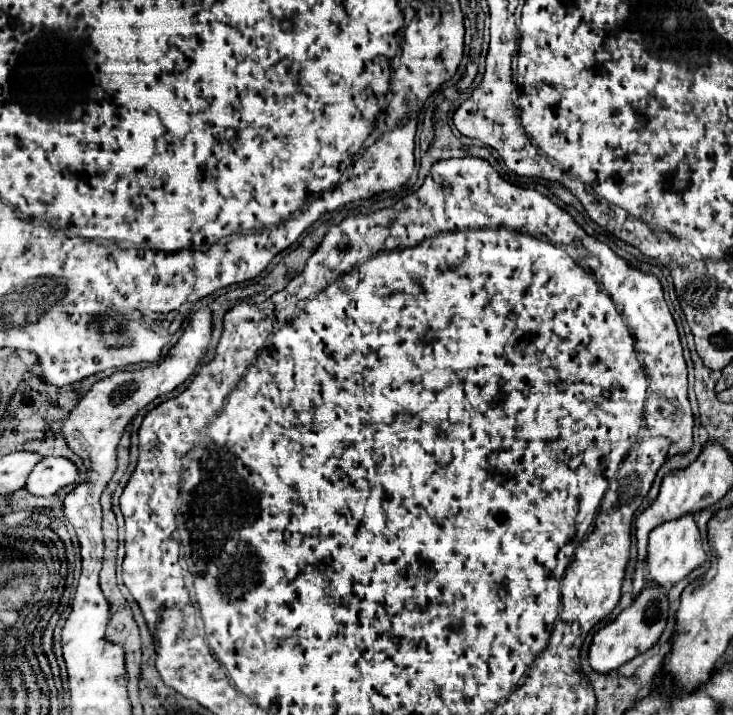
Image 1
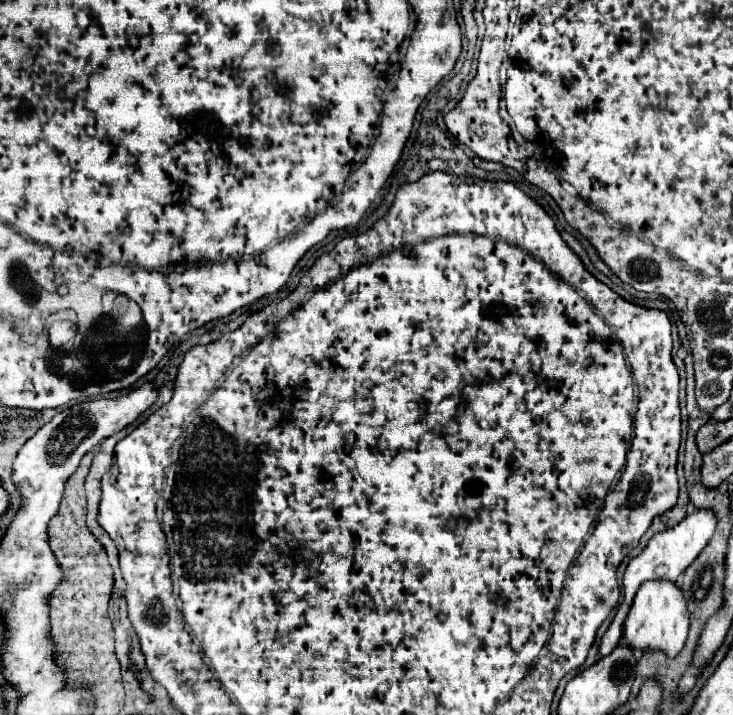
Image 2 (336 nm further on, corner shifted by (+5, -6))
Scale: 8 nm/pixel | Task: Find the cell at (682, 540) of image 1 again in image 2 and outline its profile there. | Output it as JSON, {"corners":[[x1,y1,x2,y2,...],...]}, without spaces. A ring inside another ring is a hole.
{"corners":[[666,580,646,582,634,598,634,604,624,622,622,636,626,646,632,650,642,650,644,654,660,650,668,658,674,658,686,642,688,618,690,618,690,612,686,608,686,600,682,596,682,590,676,584,670,584]]}

